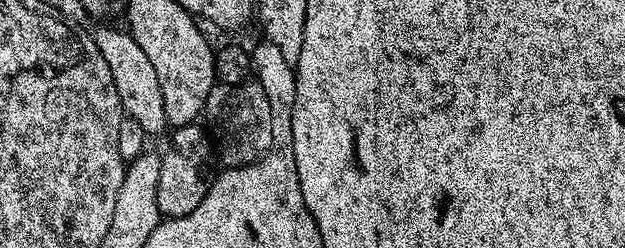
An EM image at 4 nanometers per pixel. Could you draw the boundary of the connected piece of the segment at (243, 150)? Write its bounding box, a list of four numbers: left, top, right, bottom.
[204,80,269,168]

